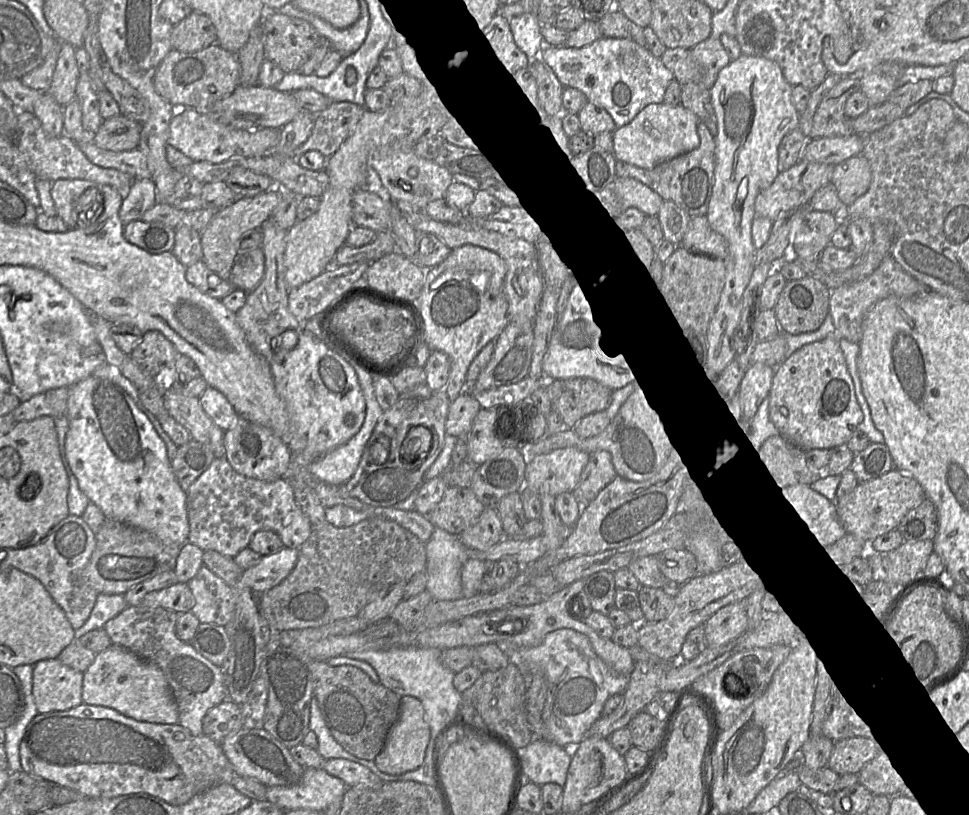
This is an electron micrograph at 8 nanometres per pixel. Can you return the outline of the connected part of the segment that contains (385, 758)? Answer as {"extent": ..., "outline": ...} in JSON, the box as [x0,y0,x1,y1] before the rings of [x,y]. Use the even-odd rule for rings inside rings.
{"extent":[374,696,431,775],"outline":[[[414,696],[401,697],[400,715],[388,732],[382,751],[374,760],[376,766],[389,775],[404,774],[419,768],[425,759],[430,736],[431,729],[421,701]]]}

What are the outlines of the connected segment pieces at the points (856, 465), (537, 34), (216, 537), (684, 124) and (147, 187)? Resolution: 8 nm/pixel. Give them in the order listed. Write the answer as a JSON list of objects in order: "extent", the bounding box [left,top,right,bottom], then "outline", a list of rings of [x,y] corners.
[{"extent":[849,443,894,482],"outline":[[[870,443],[864,450],[855,453],[849,467],[859,482],[878,478],[894,469],[891,454],[884,443]]]},{"extent":[509,13,544,61],"outline":[[[525,13],[509,20],[510,31],[515,45],[521,50],[528,61],[539,59],[539,54],[544,47],[537,15]]]},{"extent":[187,456,312,558],"outline":[[[225,456],[214,459],[189,487],[187,510],[189,542],[204,551],[215,550],[232,558],[249,547],[253,535],[260,530],[277,533],[285,547],[297,549],[312,532],[312,524],[296,502],[293,486],[288,479],[266,482],[248,478],[238,473]]]},{"extent":[612,104,699,169],"outline":[[[649,104],[627,125],[612,133],[613,155],[617,161],[626,162],[642,169],[657,165],[686,154],[699,146],[698,117],[679,105]]]},{"extent":[119,177,157,225],"outline":[[[151,177],[134,180],[129,194],[123,199],[119,211],[124,225],[141,219],[144,212],[157,202],[157,190]]]}]

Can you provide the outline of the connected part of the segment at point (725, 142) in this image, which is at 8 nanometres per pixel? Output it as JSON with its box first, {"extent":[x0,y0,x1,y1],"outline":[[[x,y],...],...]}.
{"extent":[705,54,800,371],"outline":[[[742,54],[721,69],[710,89],[711,104],[717,124],[715,136],[714,184],[706,217],[710,227],[726,241],[725,284],[716,311],[705,329],[707,342],[707,368],[722,371],[736,358],[734,332],[742,310],[742,296],[755,268],[755,249],[751,227],[755,218],[755,199],[760,191],[768,188],[780,173],[778,147],[783,137],[799,128],[800,113],[792,103],[792,87],[784,78],[779,64],[763,57]]]}

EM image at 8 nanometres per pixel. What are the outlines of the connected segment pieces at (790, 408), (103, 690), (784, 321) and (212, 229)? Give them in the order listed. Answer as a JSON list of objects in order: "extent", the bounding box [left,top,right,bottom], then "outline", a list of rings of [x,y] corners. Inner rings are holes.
[{"extent":[769,333,863,451],"outline":[[[834,333],[806,344],[776,368],[769,392],[769,418],[780,436],[803,451],[845,444],[863,420],[844,355]]]},{"extent":[82,644,179,724],"outline":[[[116,644],[98,653],[84,672],[82,701],[115,709],[137,721],[158,724],[178,724],[179,721],[175,698],[162,670]]]},{"extent":[773,275,831,335],"outline":[[[811,275],[787,281],[773,308],[781,333],[798,335],[816,331],[829,314],[831,292]]]},{"extent":[201,187,281,281],"outline":[[[274,187],[254,196],[238,197],[234,202],[217,211],[201,232],[203,261],[210,270],[222,279],[230,281],[232,267],[239,256],[240,237],[249,230],[261,229],[263,223],[272,216],[281,199],[281,193],[281,189]]]}]

